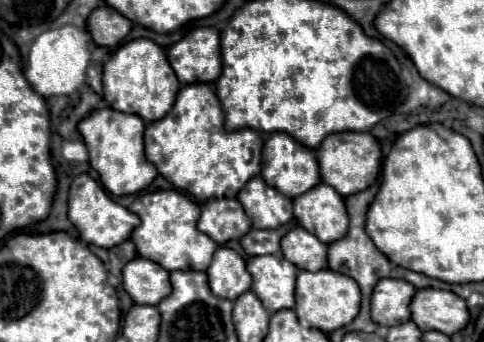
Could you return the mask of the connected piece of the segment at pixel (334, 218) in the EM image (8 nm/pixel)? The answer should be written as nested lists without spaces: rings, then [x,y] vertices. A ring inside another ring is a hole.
[[[320,183],[310,189],[310,193],[302,193],[302,197],[294,199],[294,217],[326,245],[342,239],[348,229],[344,197],[326,183]]]

